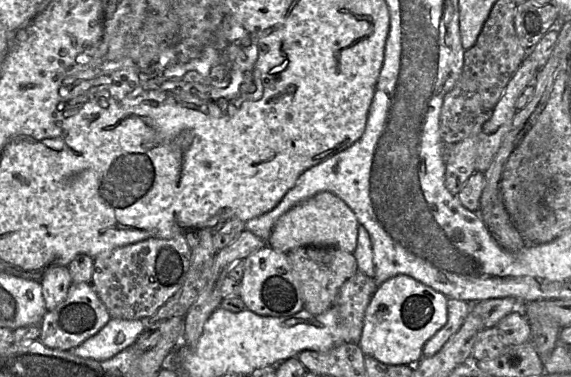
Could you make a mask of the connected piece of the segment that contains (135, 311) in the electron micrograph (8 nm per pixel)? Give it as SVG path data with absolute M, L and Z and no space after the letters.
M182 236L149 238L93 257L91 285L112 318L142 320L152 316L183 285L191 248Z

